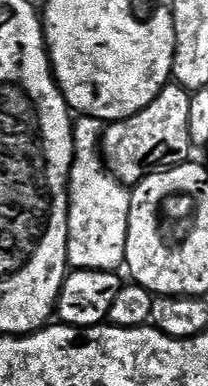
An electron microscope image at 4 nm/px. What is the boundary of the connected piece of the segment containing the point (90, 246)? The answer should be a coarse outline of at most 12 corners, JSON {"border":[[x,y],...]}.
{"border":[[74,119],[68,267],[126,263],[131,190],[100,150],[105,124]]}

